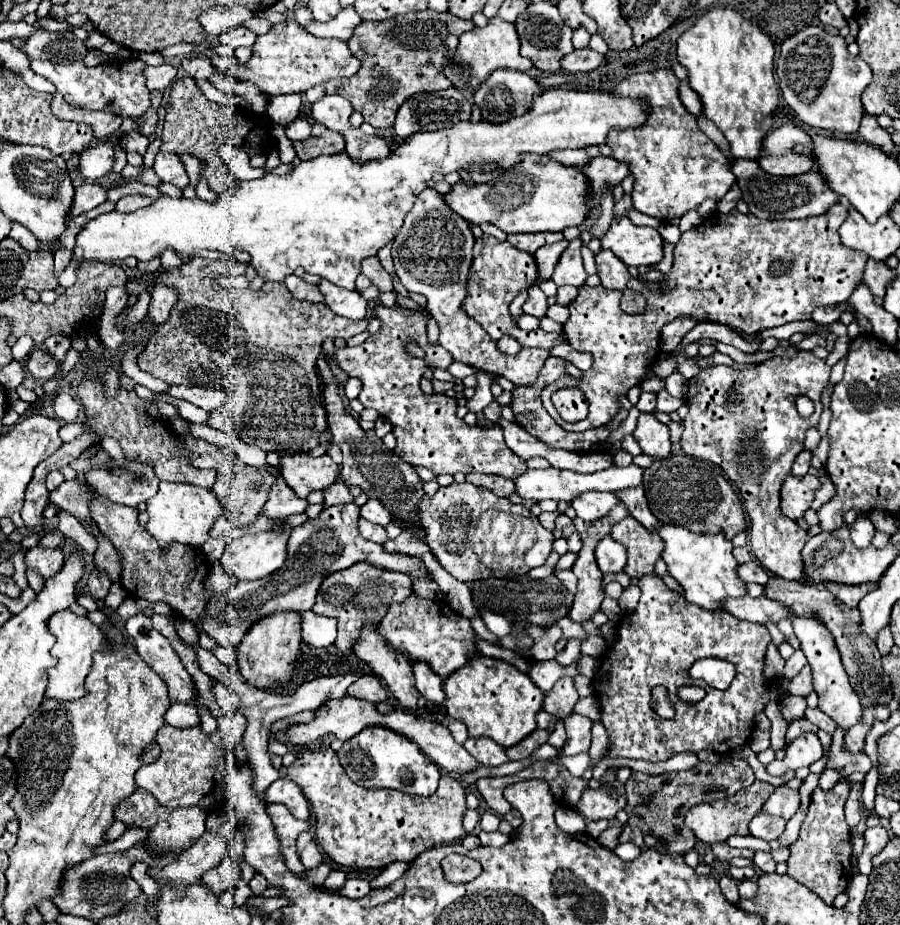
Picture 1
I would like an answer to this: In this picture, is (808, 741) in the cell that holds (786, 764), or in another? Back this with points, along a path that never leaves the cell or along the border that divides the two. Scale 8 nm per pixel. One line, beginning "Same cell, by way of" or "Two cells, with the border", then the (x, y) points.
Same cell, by way of (802, 756)

